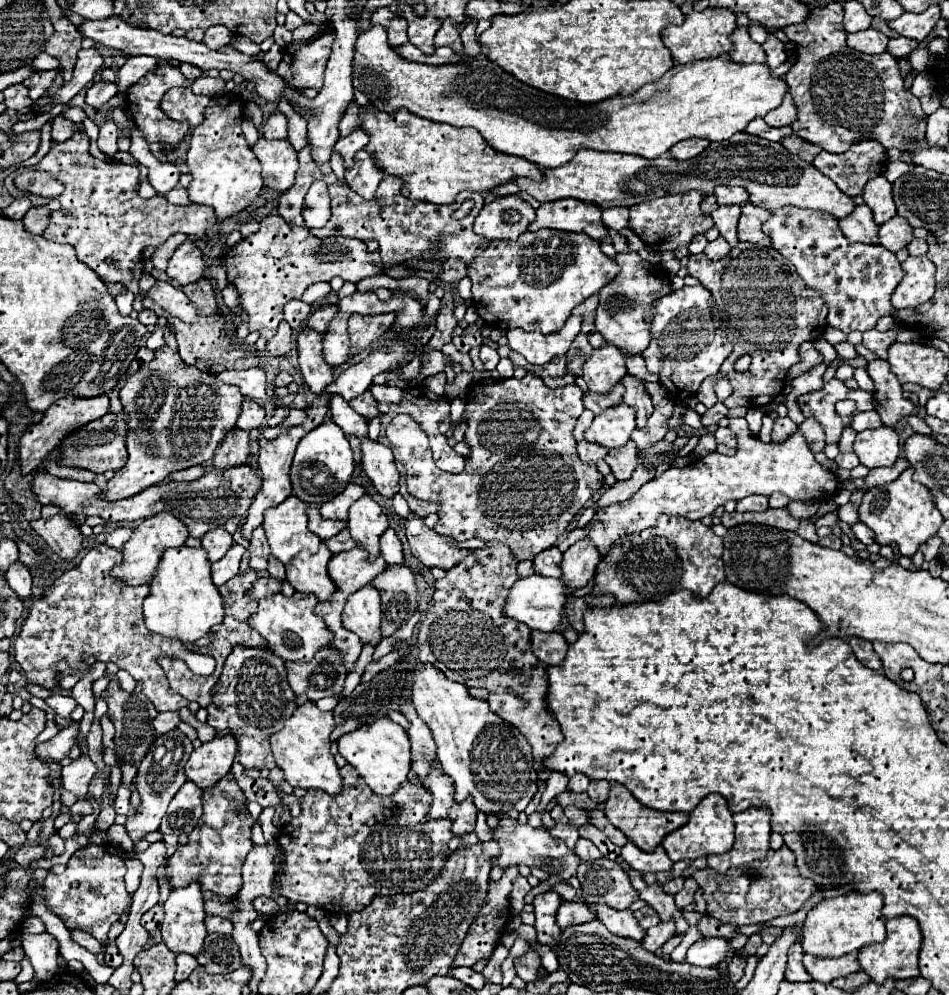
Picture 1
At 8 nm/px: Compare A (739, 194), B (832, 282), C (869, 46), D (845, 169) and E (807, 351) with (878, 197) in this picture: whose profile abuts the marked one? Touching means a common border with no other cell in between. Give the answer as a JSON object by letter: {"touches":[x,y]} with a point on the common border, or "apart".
{"A":"apart","B":"apart","C":"apart","D":{"touches":[868,181]},"E":"apart"}

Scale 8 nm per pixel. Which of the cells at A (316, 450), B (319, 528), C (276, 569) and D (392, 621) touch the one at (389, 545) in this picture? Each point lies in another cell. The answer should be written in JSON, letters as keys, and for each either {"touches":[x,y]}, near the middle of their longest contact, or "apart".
{"A":"apart","B":"apart","C":"apart","D":{"touches":[395,563]}}

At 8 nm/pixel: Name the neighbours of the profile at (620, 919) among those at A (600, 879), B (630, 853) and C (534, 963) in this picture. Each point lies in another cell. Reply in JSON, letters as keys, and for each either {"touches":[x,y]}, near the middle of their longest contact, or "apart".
{"A":{"touches":[609,906]},"B":"apart","C":"apart"}

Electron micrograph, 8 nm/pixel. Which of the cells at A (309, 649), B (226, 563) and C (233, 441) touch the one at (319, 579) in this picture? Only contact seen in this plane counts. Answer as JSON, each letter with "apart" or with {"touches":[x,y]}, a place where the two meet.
{"A":{"touches":[314,596]},"B":"apart","C":"apart"}

